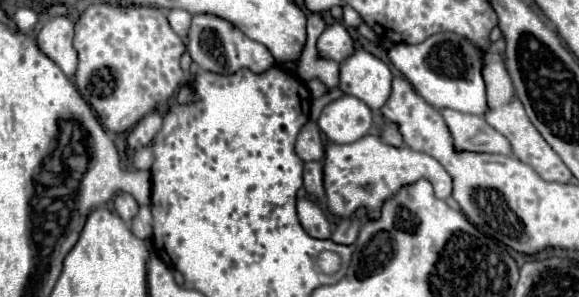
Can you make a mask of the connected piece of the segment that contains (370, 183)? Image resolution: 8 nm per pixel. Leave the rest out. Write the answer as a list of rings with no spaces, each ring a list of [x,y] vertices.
[[[366,135],[350,145],[330,143],[326,147],[324,187],[328,209],[338,217],[350,217],[358,207],[366,207],[368,217],[378,217],[382,201],[392,197],[402,185],[414,183],[416,179],[428,179],[438,199],[448,199],[452,195],[452,179],[448,171],[434,157],[414,151],[406,145],[396,149],[384,145],[378,135]]]

